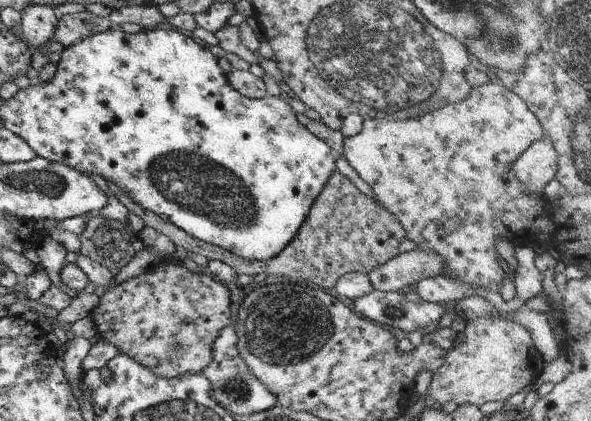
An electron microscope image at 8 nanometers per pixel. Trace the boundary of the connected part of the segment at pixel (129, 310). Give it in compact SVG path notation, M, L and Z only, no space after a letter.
M170 259L156 262L143 273L111 286L98 298L90 319L97 337L116 347L119 354L132 357L135 363L147 367L157 377L175 379L189 373L201 374L209 365L217 333L222 327L233 325L229 312L230 295L231 291L227 291L225 284L199 271L189 273L185 267L177 265L177 260Z

